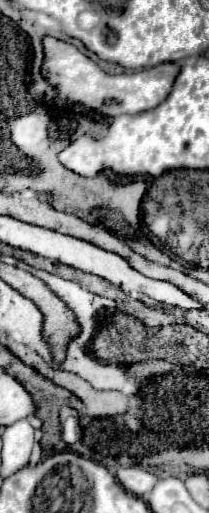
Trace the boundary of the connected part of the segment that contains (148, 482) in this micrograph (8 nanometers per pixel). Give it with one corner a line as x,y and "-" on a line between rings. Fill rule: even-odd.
141,465
119,467
119,469
115,471
115,475
117,475
119,483
121,483
127,491
131,491
131,493
135,493
135,495
139,495
139,497
143,497
143,495
147,495
149,491
153,491
153,483
157,483
157,479
159,479
157,475
145,471

